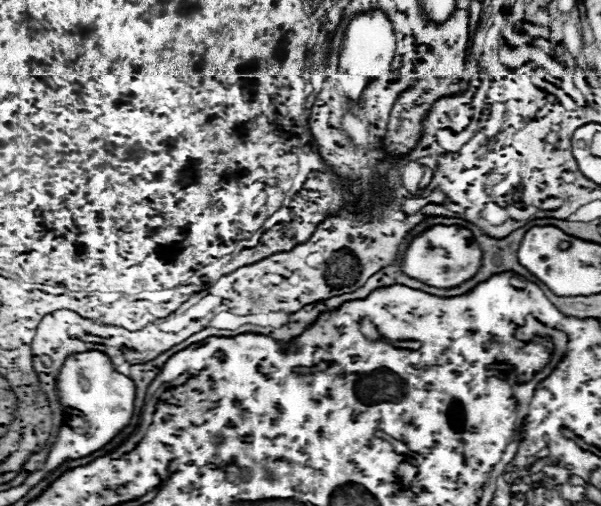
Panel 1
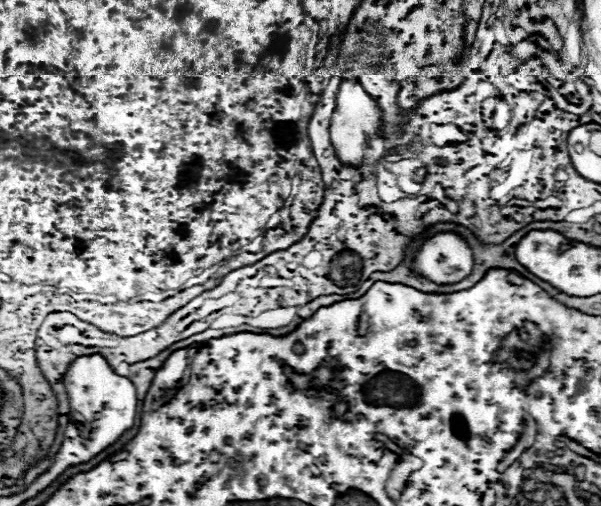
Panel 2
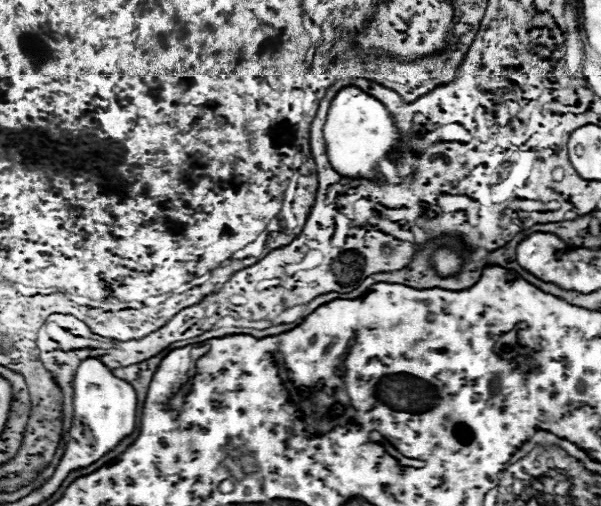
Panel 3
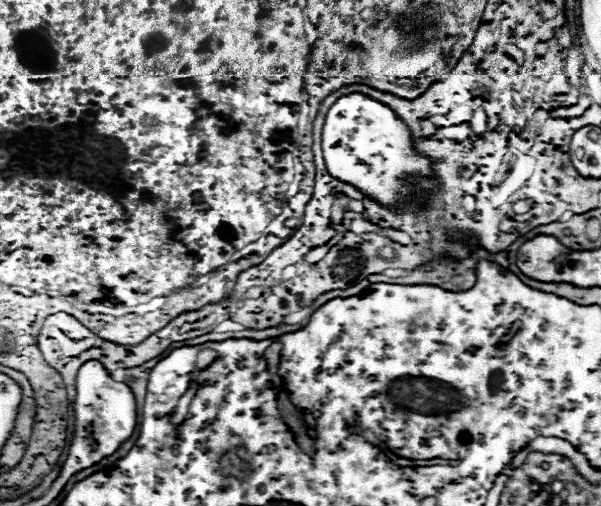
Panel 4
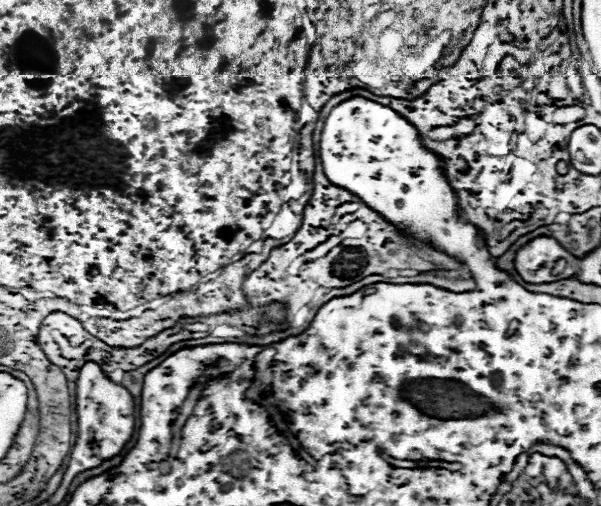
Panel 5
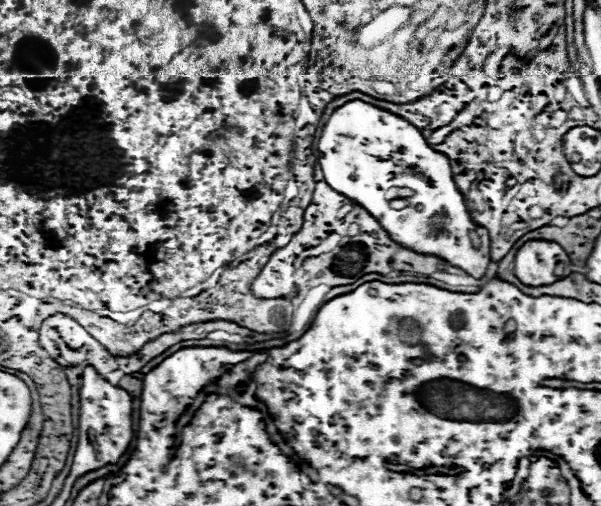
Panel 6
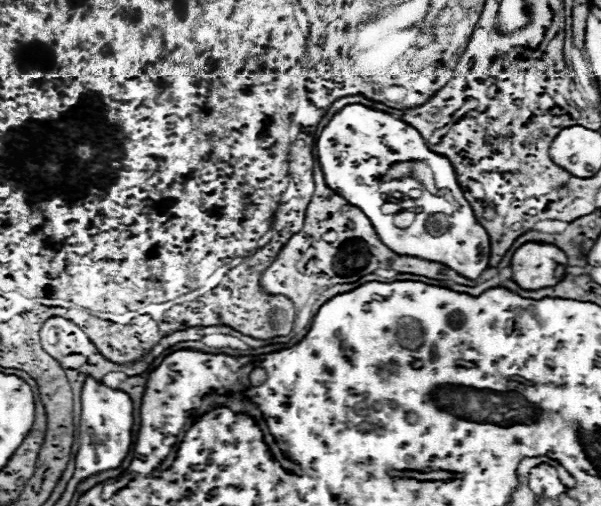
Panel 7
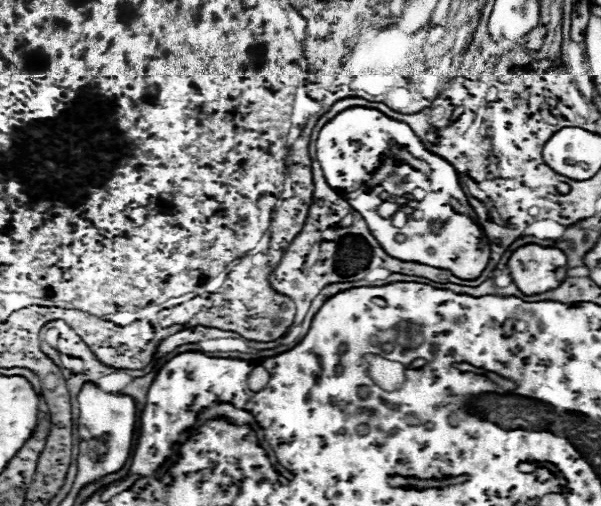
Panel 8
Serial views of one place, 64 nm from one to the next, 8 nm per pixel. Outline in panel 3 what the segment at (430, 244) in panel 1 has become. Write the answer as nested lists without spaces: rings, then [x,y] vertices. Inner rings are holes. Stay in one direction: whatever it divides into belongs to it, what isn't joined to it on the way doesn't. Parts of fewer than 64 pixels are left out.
[[[442,246],[434,252],[434,268],[440,272],[440,274],[452,274],[460,268],[460,262],[462,262],[462,256],[454,250],[450,250],[448,246]]]

